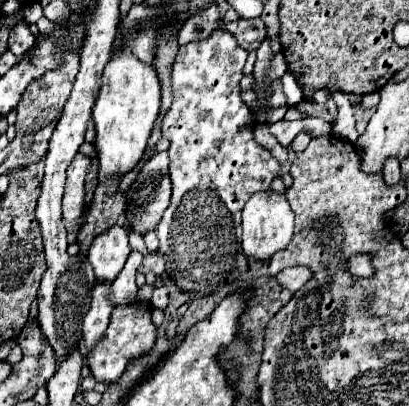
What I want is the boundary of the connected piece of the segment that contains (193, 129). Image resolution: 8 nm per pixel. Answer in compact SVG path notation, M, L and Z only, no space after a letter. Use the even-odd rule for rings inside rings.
M213 30L209 38L195 40L179 46L173 72L173 104L163 116L161 134L171 142L169 146L169 174L173 184L171 204L157 226L159 254L165 258L165 272L181 292L211 294L231 280L247 274L247 258L241 254L241 210L249 196L261 190L269 190L279 176L279 162L255 142L253 126L255 114L243 102L239 80L243 78L243 66L247 50L243 50L235 36L225 30Z

